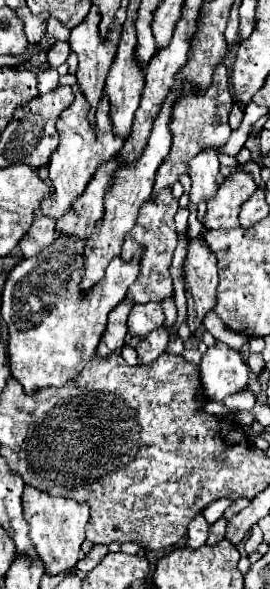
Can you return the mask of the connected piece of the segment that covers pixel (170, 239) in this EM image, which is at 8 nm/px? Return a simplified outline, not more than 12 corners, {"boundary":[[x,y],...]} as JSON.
{"boundary":[[171,189],[149,199],[121,259],[141,255],[129,303],[173,293],[177,247]]}

